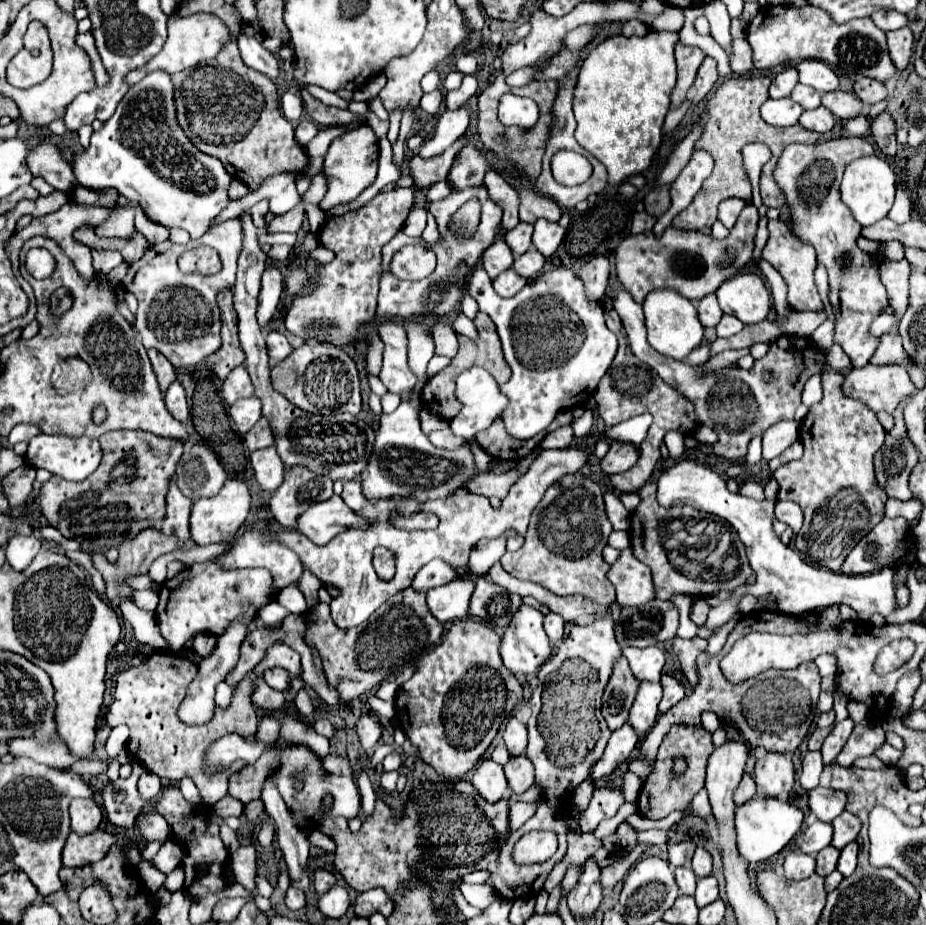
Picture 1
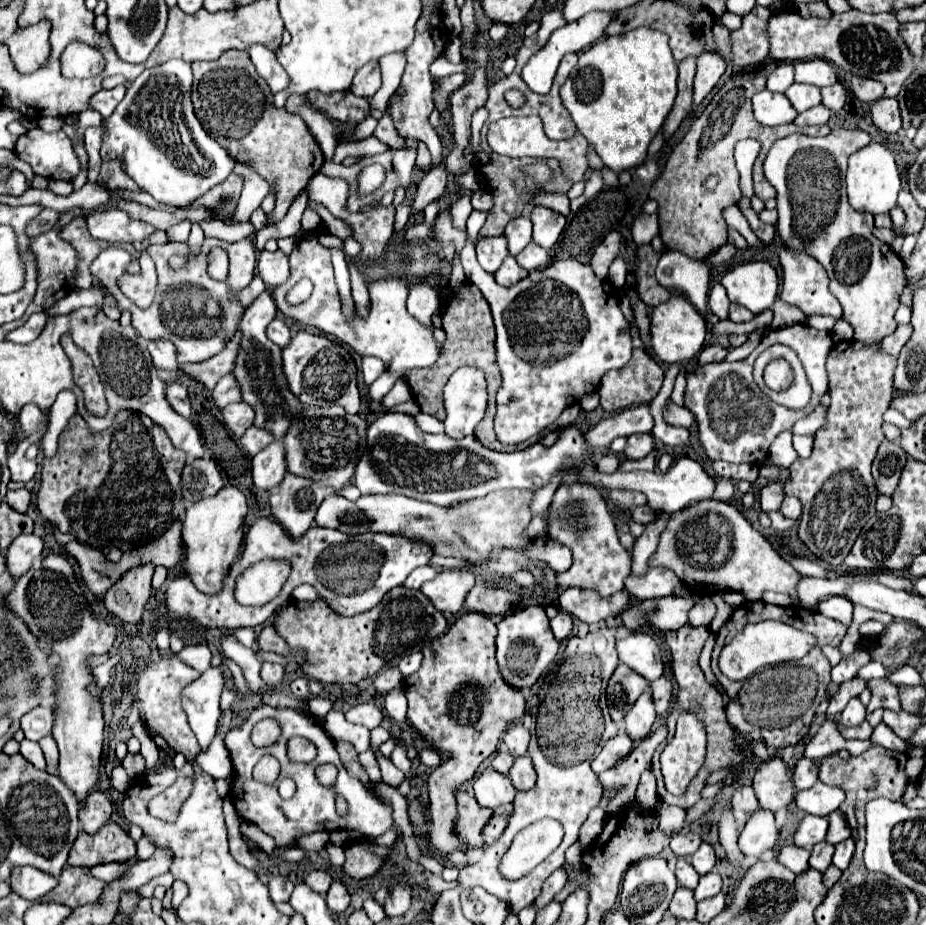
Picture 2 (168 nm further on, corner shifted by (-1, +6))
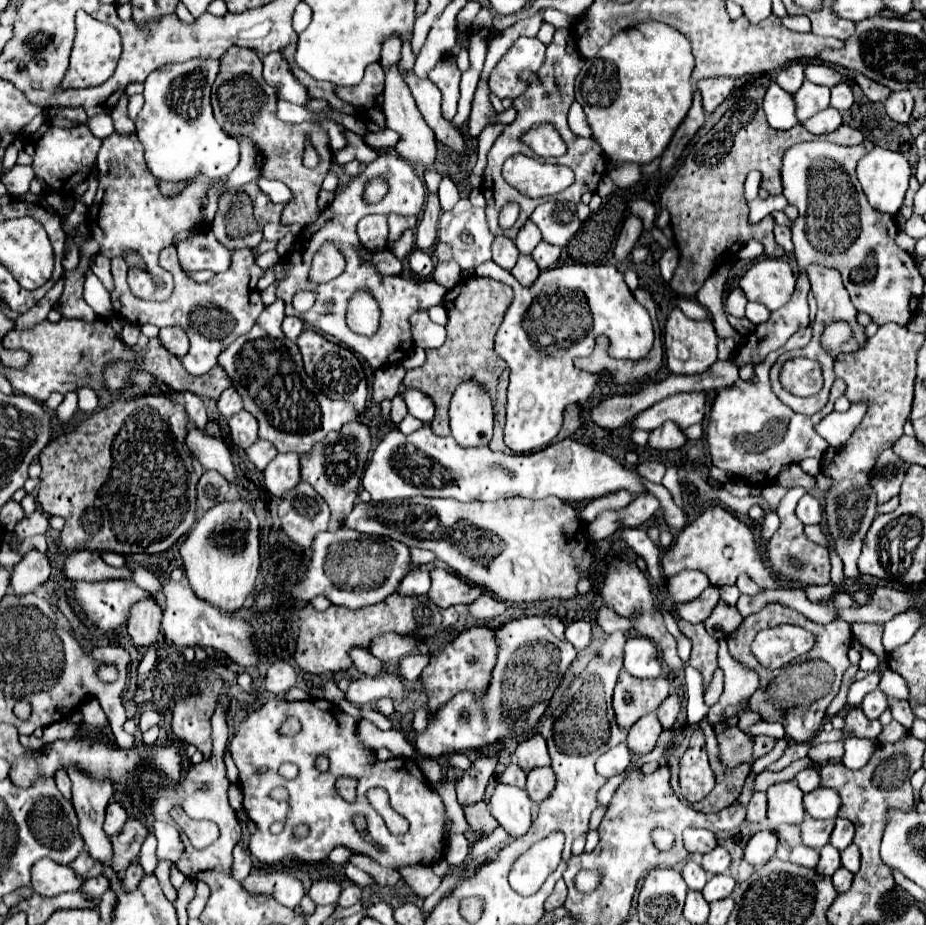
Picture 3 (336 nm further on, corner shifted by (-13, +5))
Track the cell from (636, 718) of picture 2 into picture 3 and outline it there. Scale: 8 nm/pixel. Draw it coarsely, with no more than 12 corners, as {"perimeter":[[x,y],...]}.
{"perimeter":[[655,713],[643,715],[627,745],[635,755],[649,753],[663,727]]}

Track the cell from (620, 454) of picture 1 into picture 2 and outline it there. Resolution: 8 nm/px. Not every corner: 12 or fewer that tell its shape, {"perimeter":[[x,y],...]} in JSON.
{"perimeter":[[631,434],[627,458],[639,460],[655,450],[653,434]]}

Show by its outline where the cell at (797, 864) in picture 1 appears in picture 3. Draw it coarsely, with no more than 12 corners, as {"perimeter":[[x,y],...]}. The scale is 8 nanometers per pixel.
{"perimeter":[[799,845],[791,851],[789,861],[815,869],[819,851]]}

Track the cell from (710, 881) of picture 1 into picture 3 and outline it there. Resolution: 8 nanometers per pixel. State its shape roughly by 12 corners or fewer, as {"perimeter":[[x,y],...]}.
{"perimeter":[[729,873],[713,875],[703,897],[719,901],[731,895],[735,879]]}

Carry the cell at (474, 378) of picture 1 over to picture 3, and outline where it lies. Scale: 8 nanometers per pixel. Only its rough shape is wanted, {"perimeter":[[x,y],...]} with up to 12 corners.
{"perimeter":[[463,381],[449,407],[461,447],[487,445],[493,401],[477,381]]}

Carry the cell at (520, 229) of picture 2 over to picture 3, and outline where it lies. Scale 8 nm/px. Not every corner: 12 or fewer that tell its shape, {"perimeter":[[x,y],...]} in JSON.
{"perimeter":[[527,221],[515,245],[523,255],[531,255],[541,243],[541,231]]}

